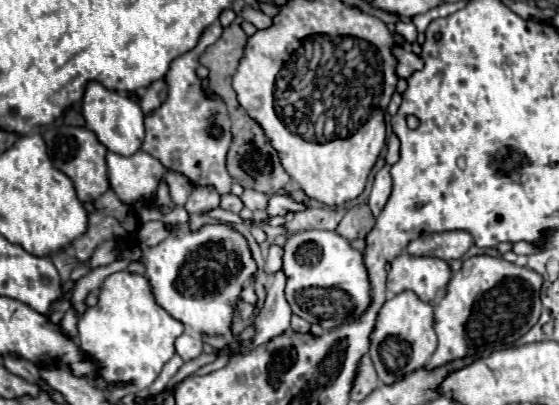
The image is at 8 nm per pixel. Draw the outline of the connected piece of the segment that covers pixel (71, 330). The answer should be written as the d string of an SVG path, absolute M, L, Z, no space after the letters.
M70 307L66 313L64 313L64 317L62 317L62 321L60 321L60 327L64 329L64 333L68 335L68 337L72 337L72 339L76 339L76 335L78 335L78 319L80 319L80 313L74 309L74 307Z

